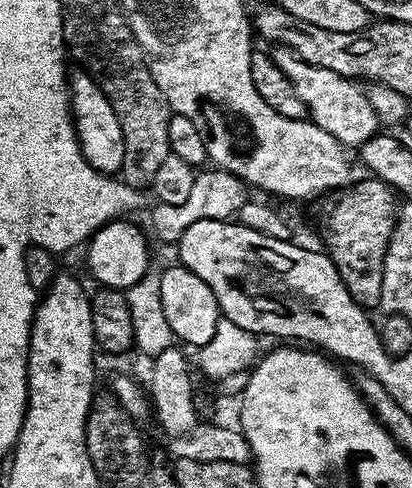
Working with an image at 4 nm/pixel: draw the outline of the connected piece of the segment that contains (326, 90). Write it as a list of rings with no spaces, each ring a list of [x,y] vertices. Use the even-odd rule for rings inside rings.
[[[277,46],[271,51],[271,58],[280,68],[296,92],[304,101],[311,121],[324,128],[339,143],[347,148],[360,148],[374,137],[380,128],[380,119],[371,106],[369,95],[360,90],[355,81],[340,76],[324,68],[316,68],[298,56],[294,49]]]

